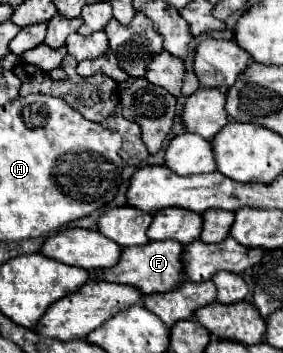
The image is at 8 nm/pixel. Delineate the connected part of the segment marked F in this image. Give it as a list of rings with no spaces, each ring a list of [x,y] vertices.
[[[150,241],[142,247],[128,247],[122,251],[122,257],[118,265],[104,269],[96,273],[98,279],[112,281],[112,283],[126,283],[138,287],[142,293],[168,293],[170,289],[176,289],[180,285],[180,279],[184,277],[184,263],[182,263],[182,245],[178,241]]]

